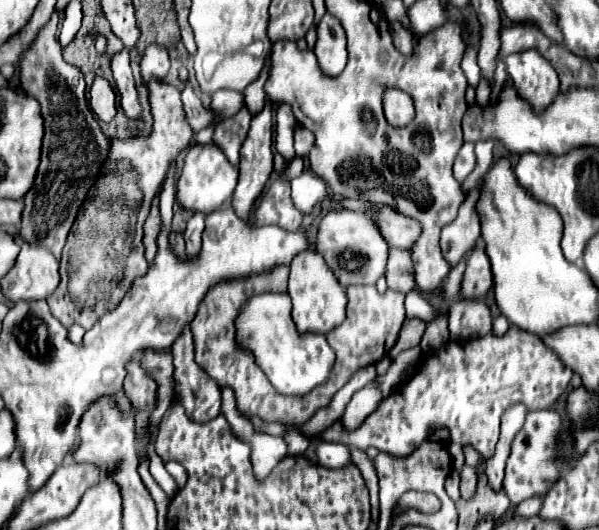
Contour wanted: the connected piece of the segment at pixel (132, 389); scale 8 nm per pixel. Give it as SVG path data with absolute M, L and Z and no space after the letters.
M131 360L131 364L127 364L127 380L123 382L123 388L137 410L151 412L155 408L155 398L157 398L155 390L157 388L147 372L141 370L139 360Z

